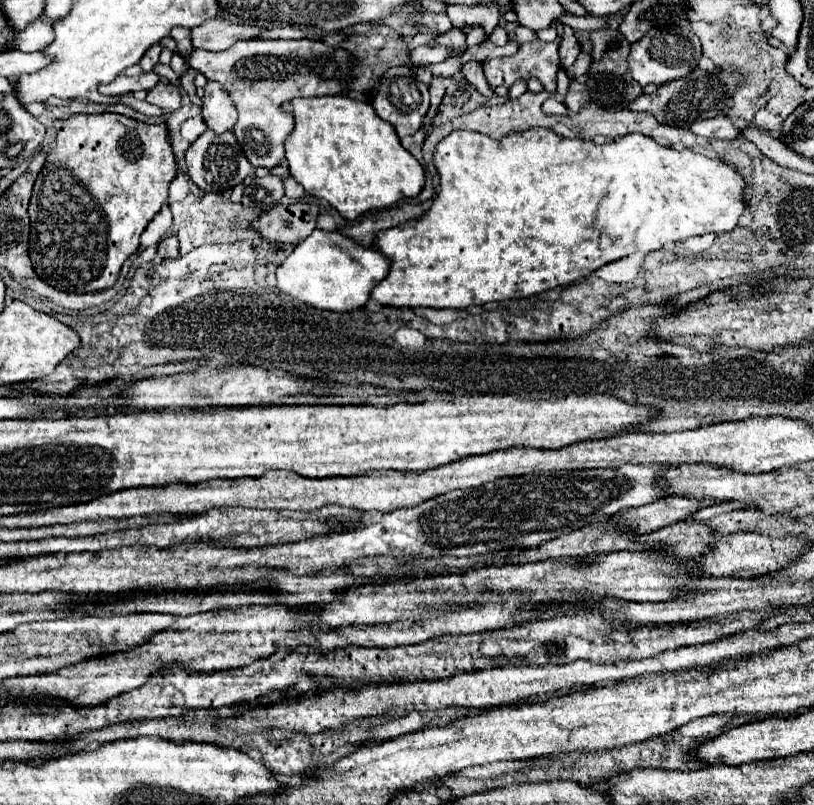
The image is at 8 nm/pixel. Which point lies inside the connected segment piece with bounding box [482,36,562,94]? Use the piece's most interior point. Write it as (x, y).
(539, 59)

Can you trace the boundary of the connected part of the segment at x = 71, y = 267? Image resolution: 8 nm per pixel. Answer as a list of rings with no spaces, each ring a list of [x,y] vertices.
[[[74,114],[66,120],[56,120],[54,128],[58,130],[56,146],[46,156],[46,164],[44,164],[42,172],[38,174],[38,180],[34,184],[34,192],[30,198],[30,208],[28,208],[28,212],[30,212],[30,258],[32,258],[32,264],[34,264],[34,270],[38,272],[38,276],[42,276],[48,284],[52,284],[64,292],[104,290],[116,282],[124,260],[138,250],[142,230],[160,212],[162,204],[168,198],[168,186],[176,178],[176,172],[178,172],[176,170],[176,158],[174,158],[172,146],[168,142],[168,130],[166,130],[166,124],[144,124],[144,122],[132,120],[132,118],[122,116],[122,114],[88,114],[88,116],[86,114]]]

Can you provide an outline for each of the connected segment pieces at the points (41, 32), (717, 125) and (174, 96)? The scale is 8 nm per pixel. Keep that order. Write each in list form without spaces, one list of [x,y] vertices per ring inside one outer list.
[[[36,20],[34,24],[30,24],[30,28],[26,28],[26,30],[16,34],[16,38],[12,42],[12,50],[36,52],[36,50],[46,48],[46,44],[50,40],[54,40],[54,32],[50,28],[50,22]]]
[[[716,116],[712,120],[694,122],[690,130],[698,136],[708,136],[708,138],[730,138],[730,140],[742,138],[742,130],[726,116]]]
[[[156,84],[152,90],[148,90],[146,94],[146,102],[172,112],[176,108],[180,108],[180,90],[176,84]]]

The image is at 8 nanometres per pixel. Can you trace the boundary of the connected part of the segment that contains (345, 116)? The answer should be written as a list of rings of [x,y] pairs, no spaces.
[[[336,94],[294,98],[284,102],[282,110],[294,116],[294,130],[286,138],[290,174],[310,196],[326,200],[346,220],[420,194],[424,186],[420,162],[402,148],[394,126],[380,120],[372,104]]]

